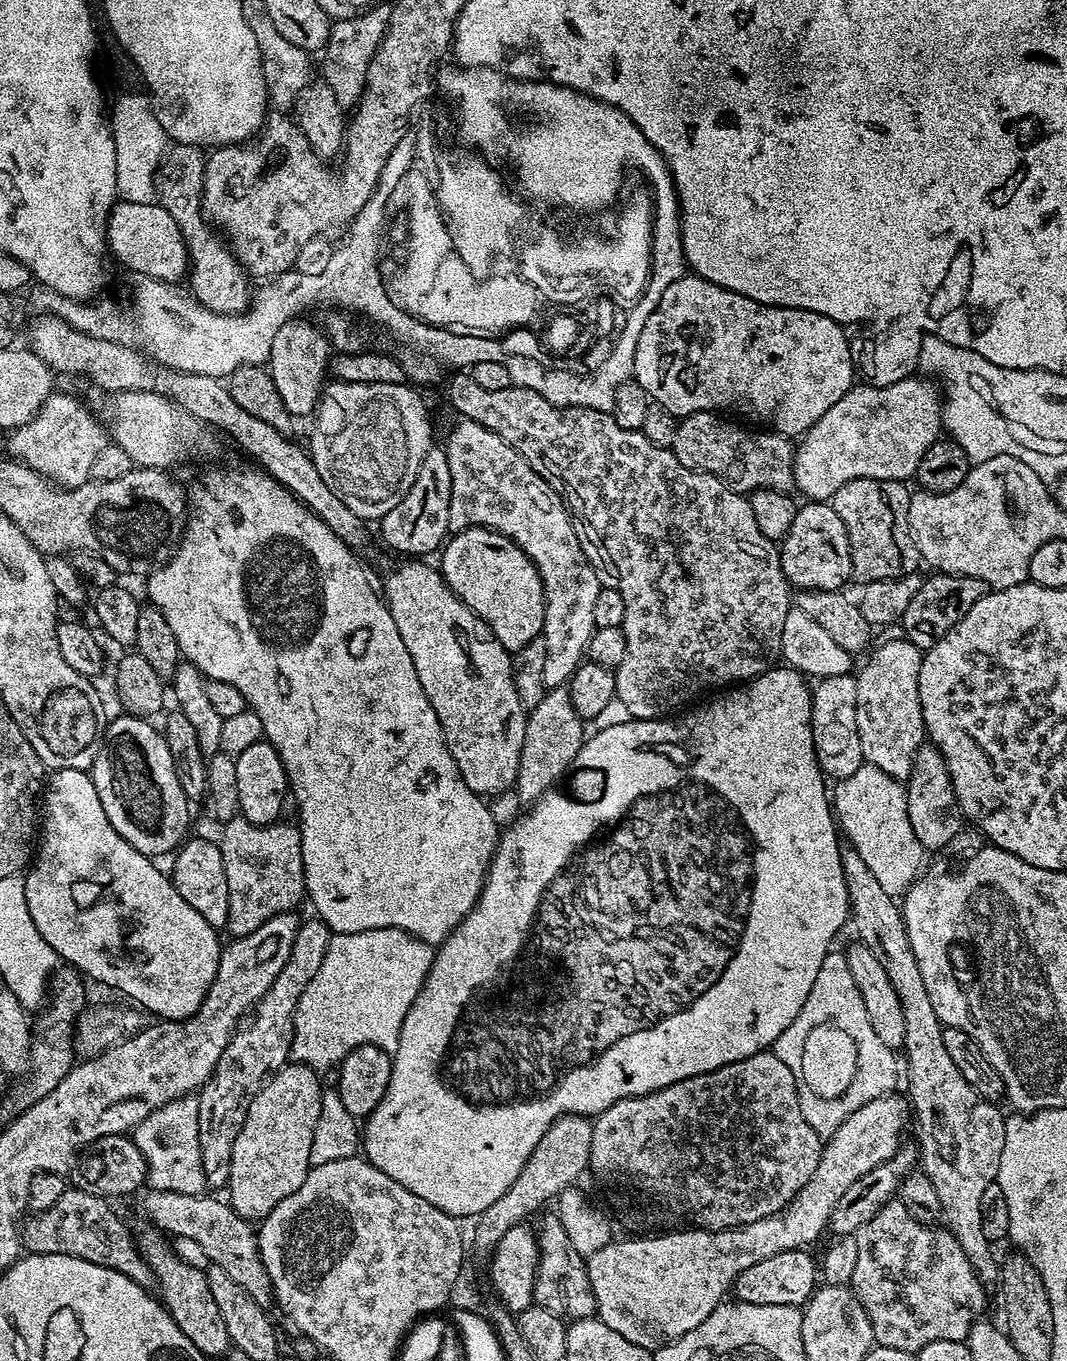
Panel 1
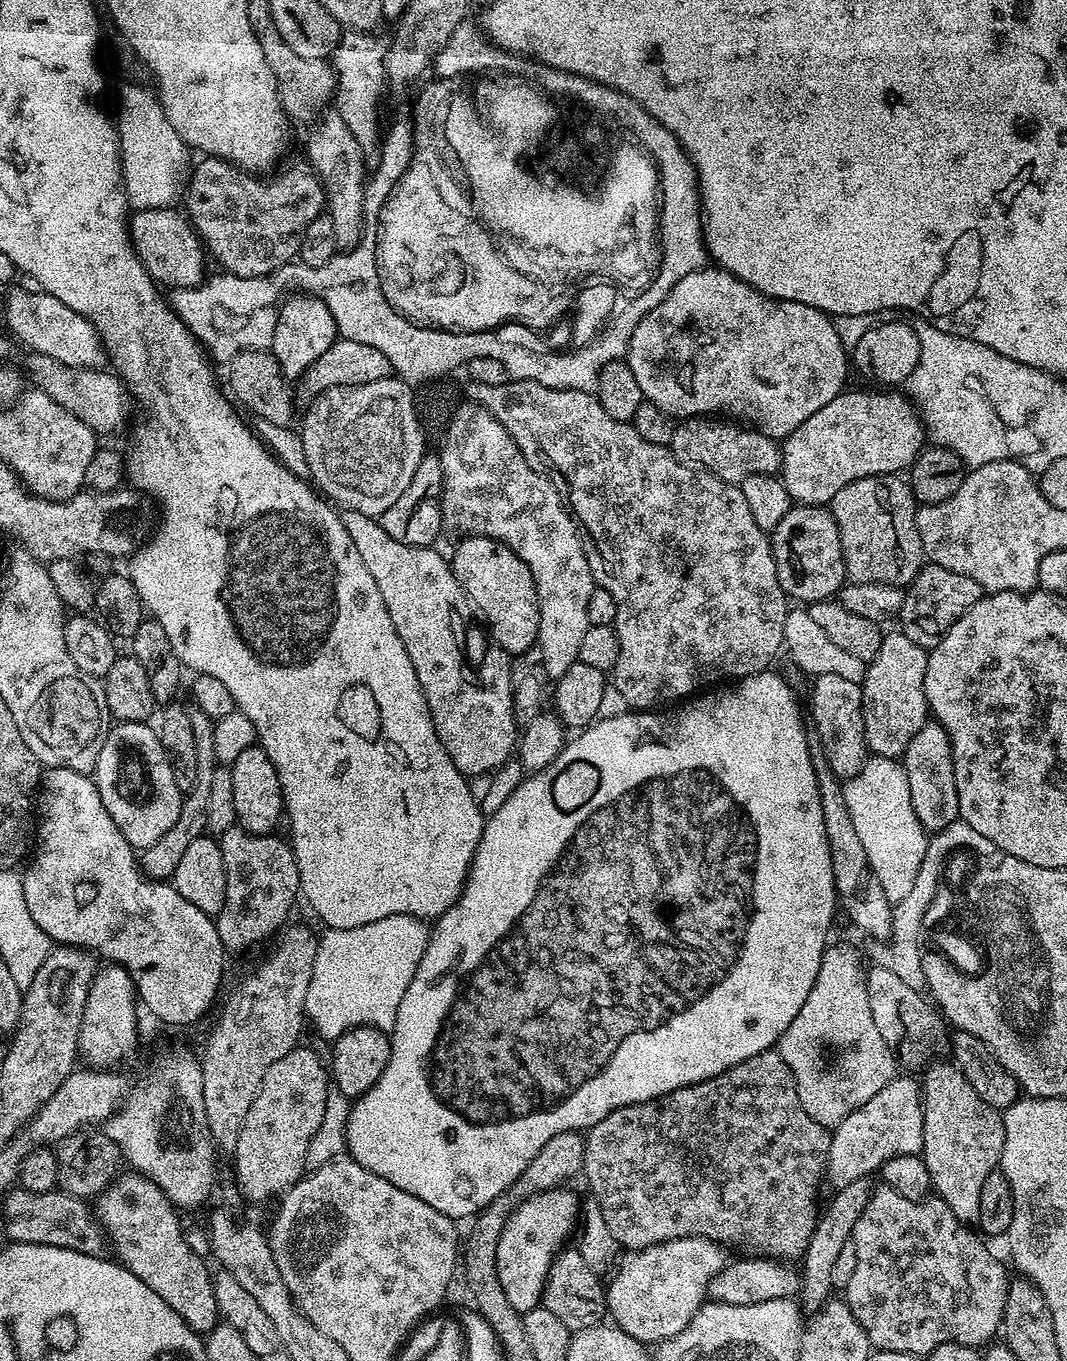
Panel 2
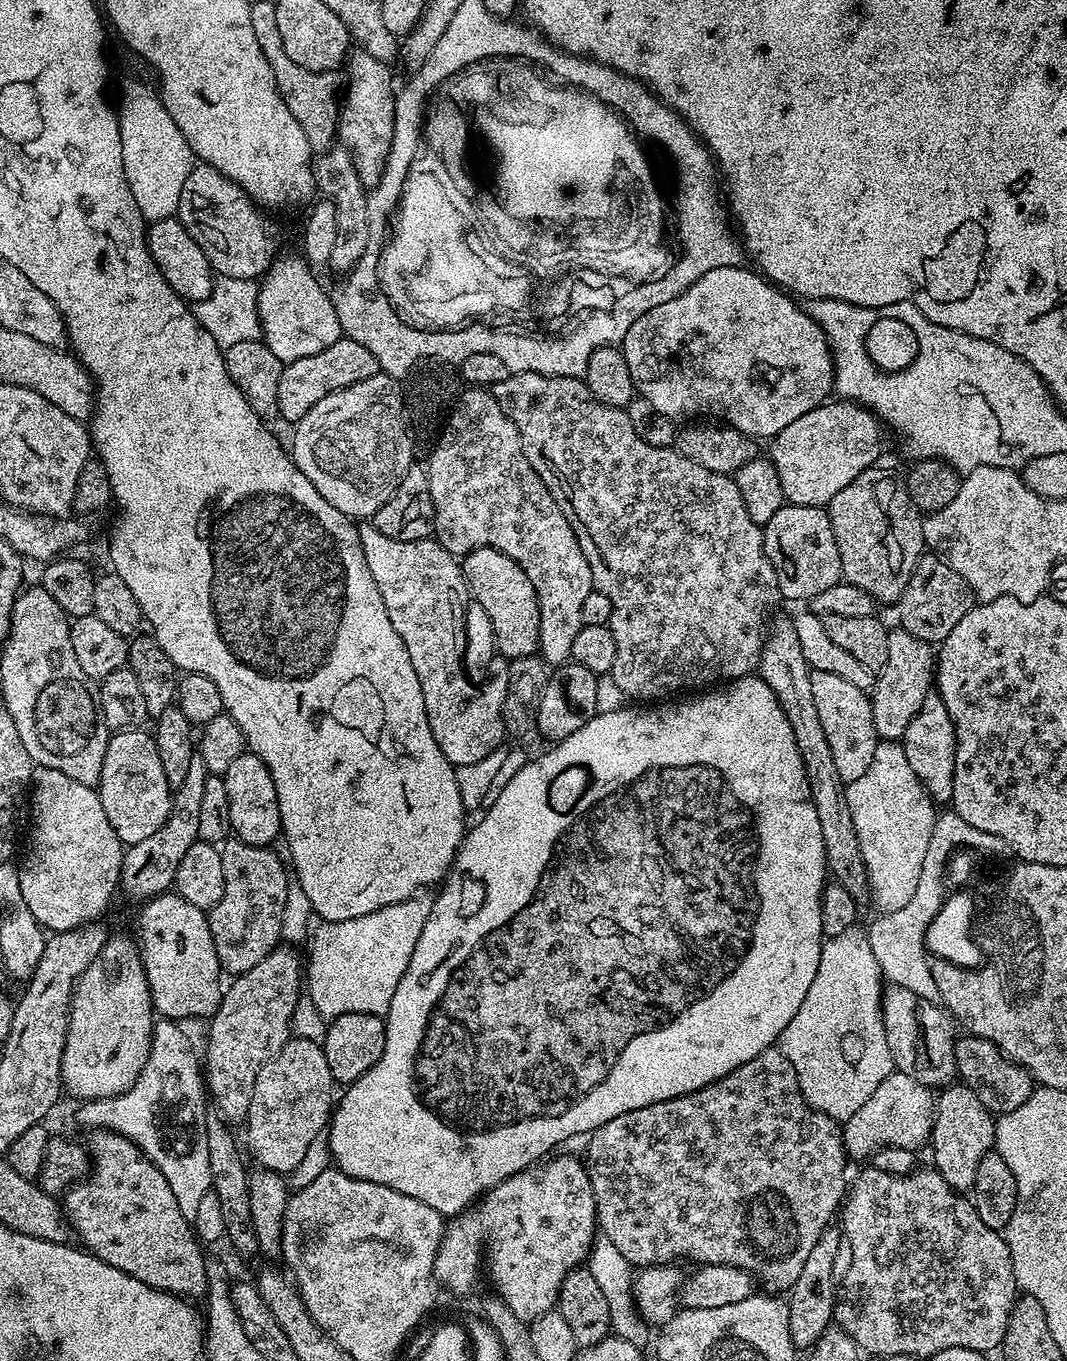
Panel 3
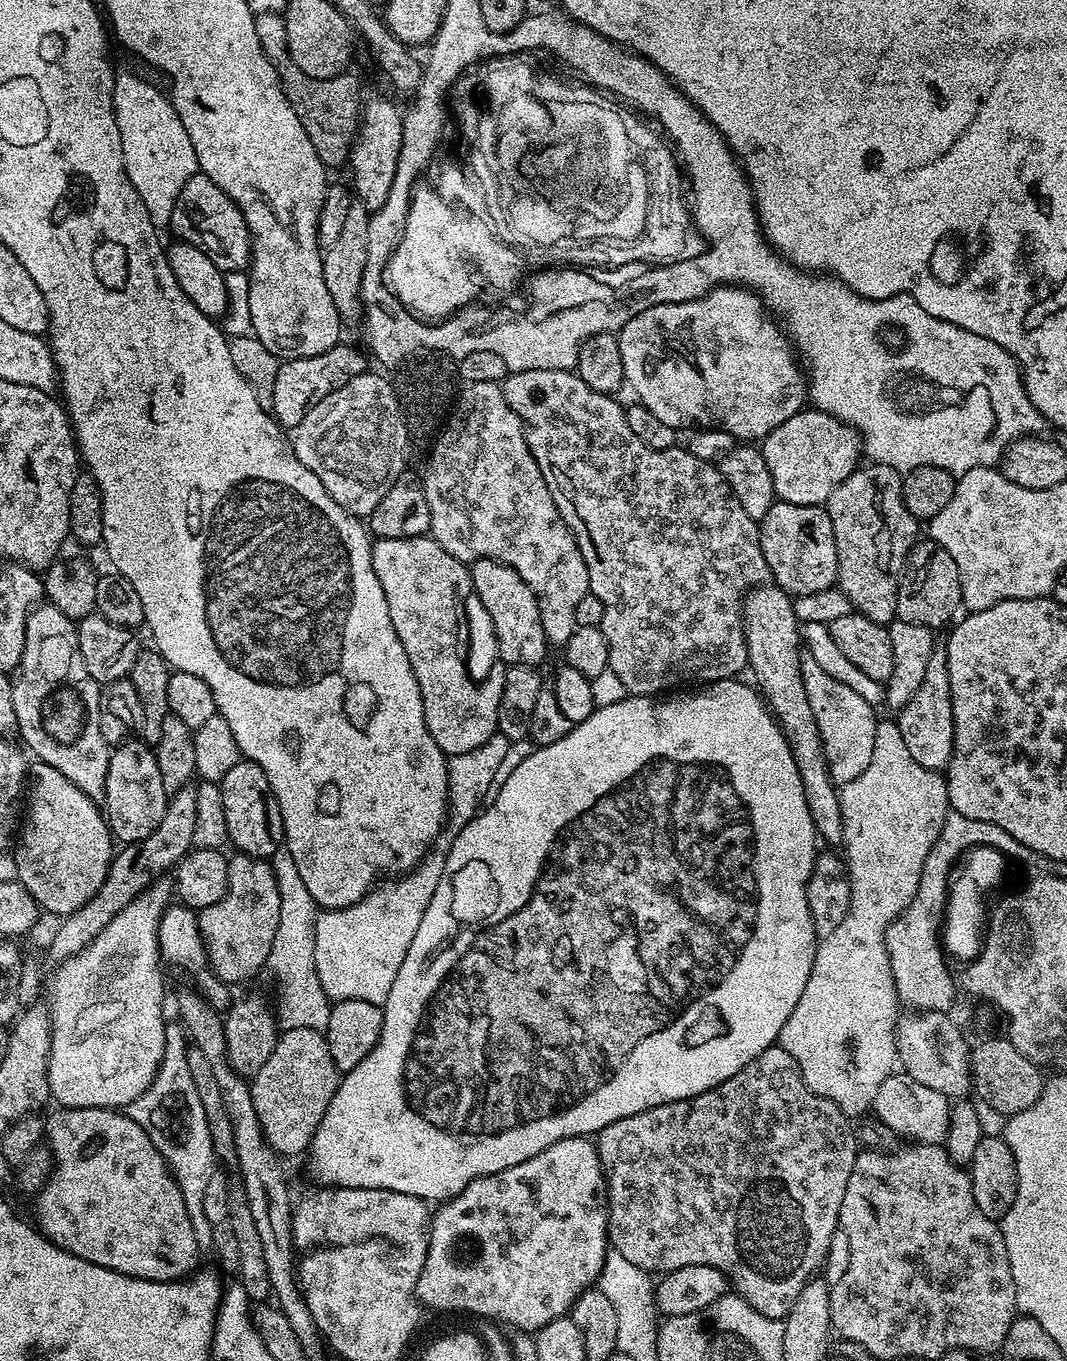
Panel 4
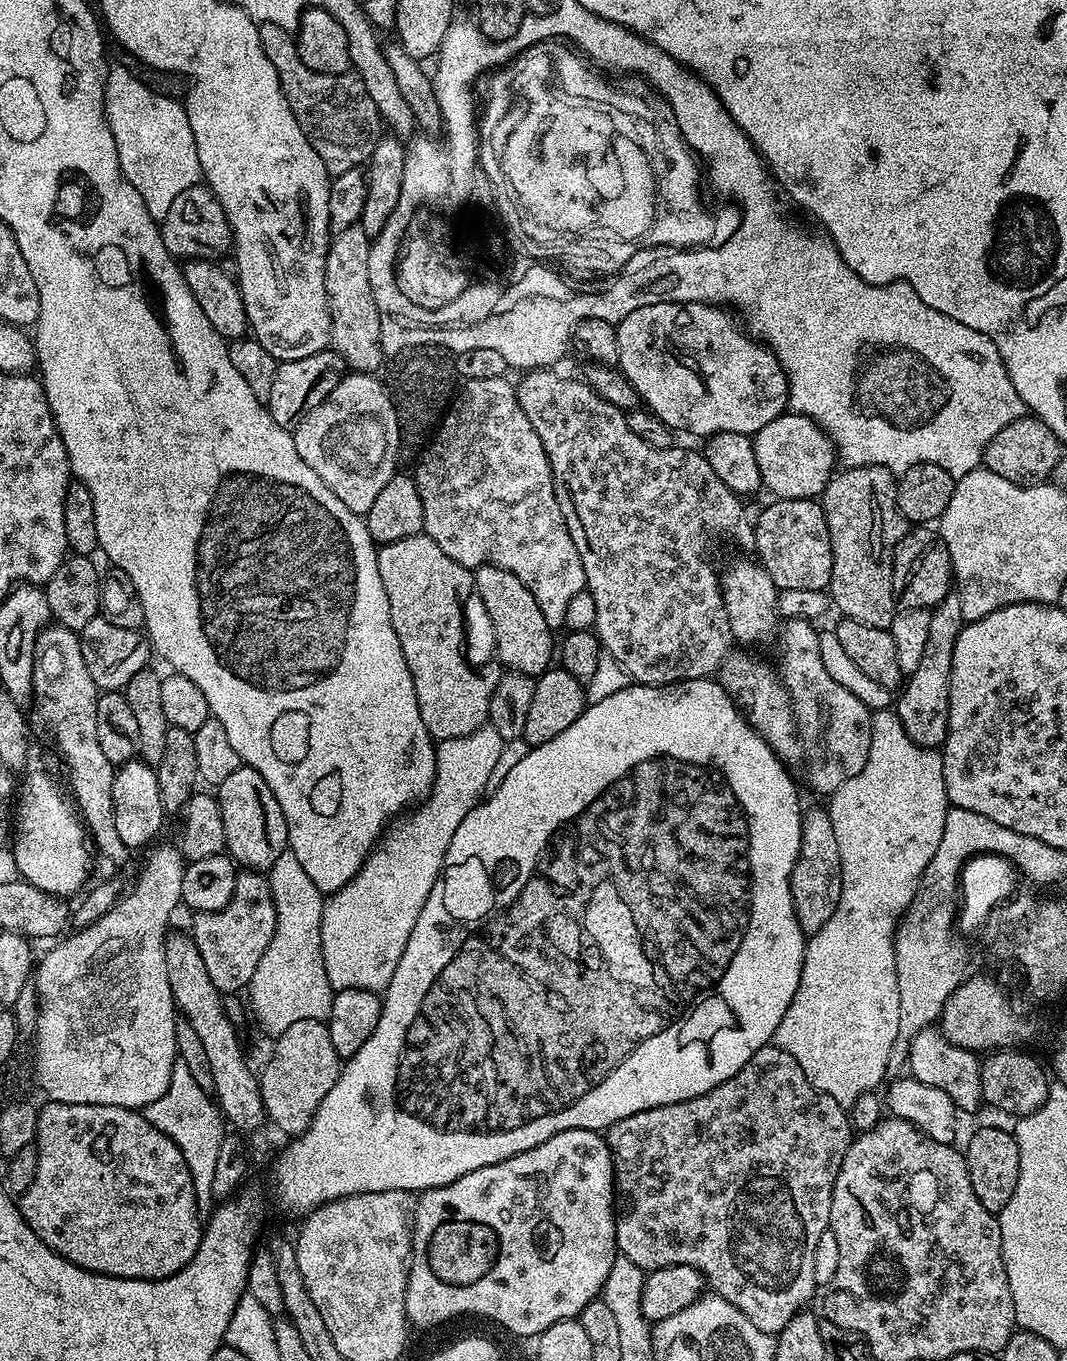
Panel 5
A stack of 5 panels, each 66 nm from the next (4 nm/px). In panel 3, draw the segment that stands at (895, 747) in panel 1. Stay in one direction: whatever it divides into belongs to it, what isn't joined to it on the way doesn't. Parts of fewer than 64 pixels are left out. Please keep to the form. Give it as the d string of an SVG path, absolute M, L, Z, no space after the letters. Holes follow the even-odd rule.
M896 626L888 633L886 642L886 662L878 669L874 676L874 687L870 692L872 701L872 713L874 714L874 730L881 741L903 741L906 734L906 726L910 724L910 718L918 714L918 706L922 704L922 698L928 696L934 686L934 648L922 638L914 638L905 628Z

